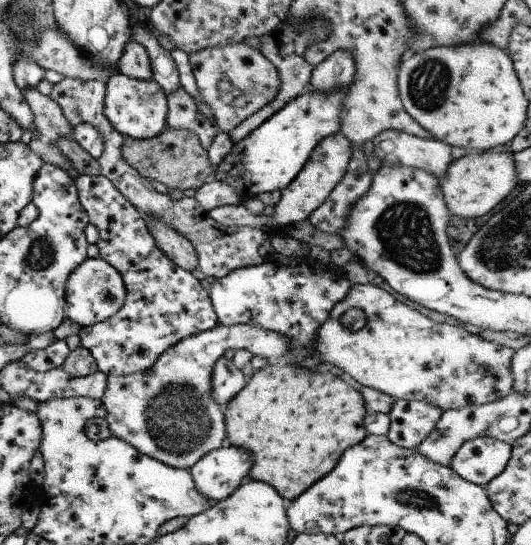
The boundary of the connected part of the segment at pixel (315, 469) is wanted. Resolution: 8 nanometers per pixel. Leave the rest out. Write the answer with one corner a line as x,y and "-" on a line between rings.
267,363
250,377
238,395
226,404
224,411
227,436
231,445
242,447
254,455
250,477
268,483
284,499
290,501
328,475
340,461
342,453
367,436
364,427
366,414
362,393
343,381
340,373
331,368
313,371
292,363
284,366

